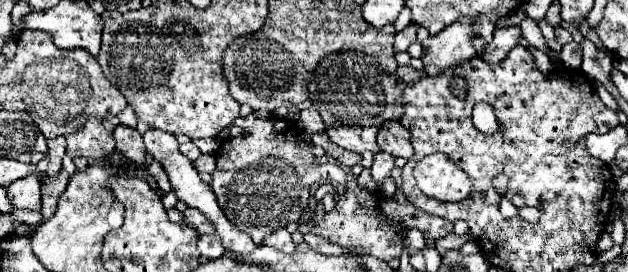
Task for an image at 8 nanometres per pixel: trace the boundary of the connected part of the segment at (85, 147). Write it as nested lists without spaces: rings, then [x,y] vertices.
[[[88,118],[82,130],[66,136],[66,142],[68,142],[66,154],[70,158],[76,158],[76,156],[102,158],[110,154],[116,146],[112,134],[102,126],[98,118]]]

